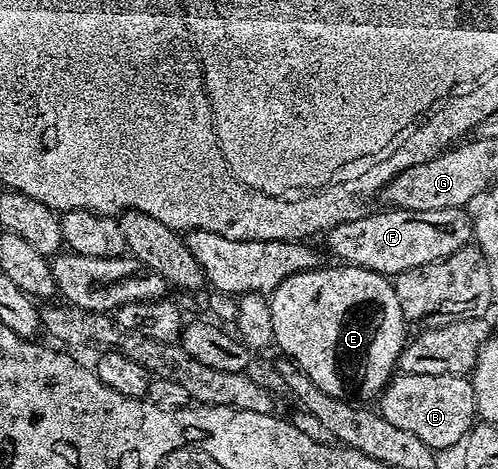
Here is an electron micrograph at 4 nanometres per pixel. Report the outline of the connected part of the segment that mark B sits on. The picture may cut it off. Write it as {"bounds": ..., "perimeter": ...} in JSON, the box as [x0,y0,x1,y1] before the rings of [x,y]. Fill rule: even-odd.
{"bounds":[379,373,478,452],"perimeter":[[[398,373],[380,392],[380,402],[379,413],[390,424],[403,428],[403,432],[411,432],[411,436],[419,436],[419,440],[434,452],[445,450],[457,441],[458,445],[473,429],[478,417],[473,382],[460,374],[415,376]]]}

